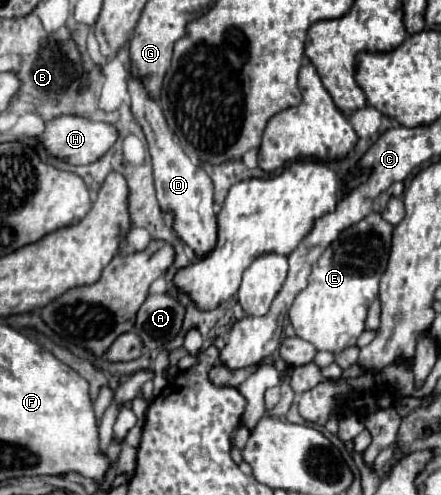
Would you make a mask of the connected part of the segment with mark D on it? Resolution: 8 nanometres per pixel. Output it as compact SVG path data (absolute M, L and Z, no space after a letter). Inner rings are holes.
M129 78L129 92L131 92L131 112L145 134L147 148L151 154L159 206L175 214L177 234L193 248L195 254L203 256L209 250L213 250L217 242L217 214L213 210L213 182L203 172L203 168L195 166L189 160L189 156L183 152L183 148L173 140L173 134L167 128L167 122L159 104L153 98L149 98L145 86L137 78Z

